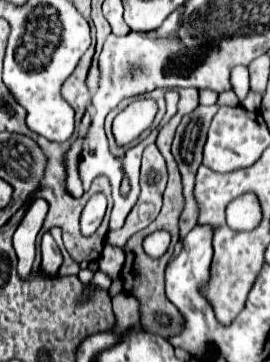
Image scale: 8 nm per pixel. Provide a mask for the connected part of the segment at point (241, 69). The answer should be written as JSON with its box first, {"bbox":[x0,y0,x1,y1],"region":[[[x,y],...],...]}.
{"bbox":[229,66,249,100],"region":[[[235,66],[231,70],[229,82],[231,82],[231,88],[237,94],[237,98],[243,100],[247,96],[247,92],[249,92],[249,72],[247,72],[247,68],[245,66]]]}

